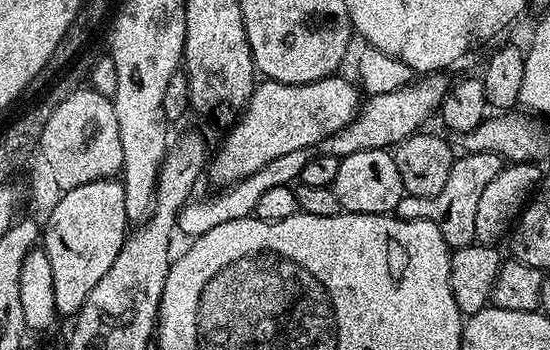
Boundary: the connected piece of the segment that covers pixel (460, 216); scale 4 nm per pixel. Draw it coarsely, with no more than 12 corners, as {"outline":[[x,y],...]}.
{"outline":[[493,152],[452,161],[437,196],[404,193],[393,211],[429,220],[448,247],[475,242],[481,192],[505,167]]}

